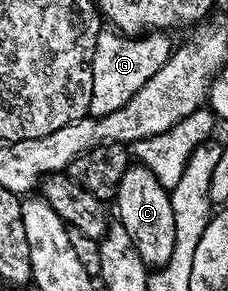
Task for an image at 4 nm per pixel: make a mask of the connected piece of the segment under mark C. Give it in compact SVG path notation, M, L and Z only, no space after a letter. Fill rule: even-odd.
M129 166L116 191L114 207L120 211L118 223L130 234L142 262L153 269L163 268L174 253L174 211L171 210L169 189L154 178L154 174L143 166Z

